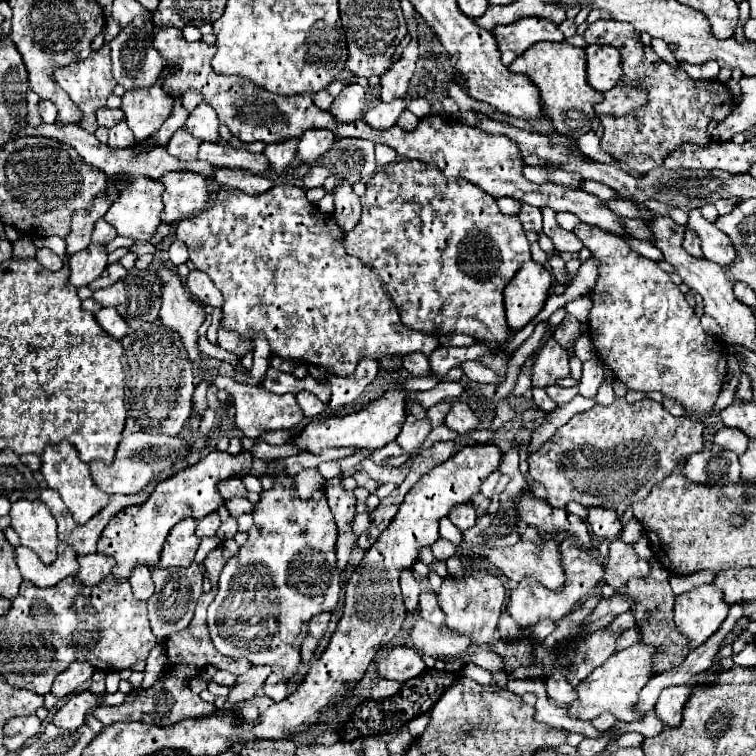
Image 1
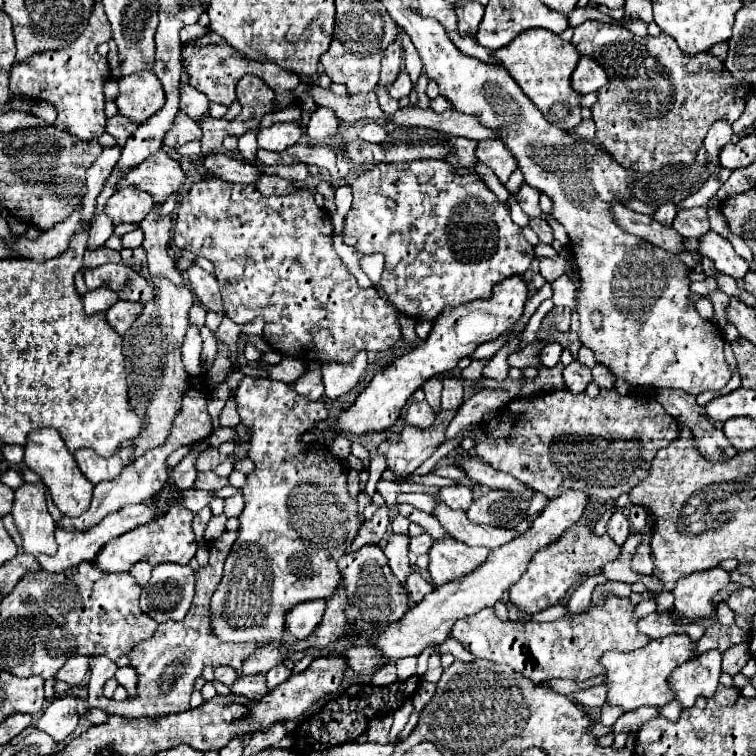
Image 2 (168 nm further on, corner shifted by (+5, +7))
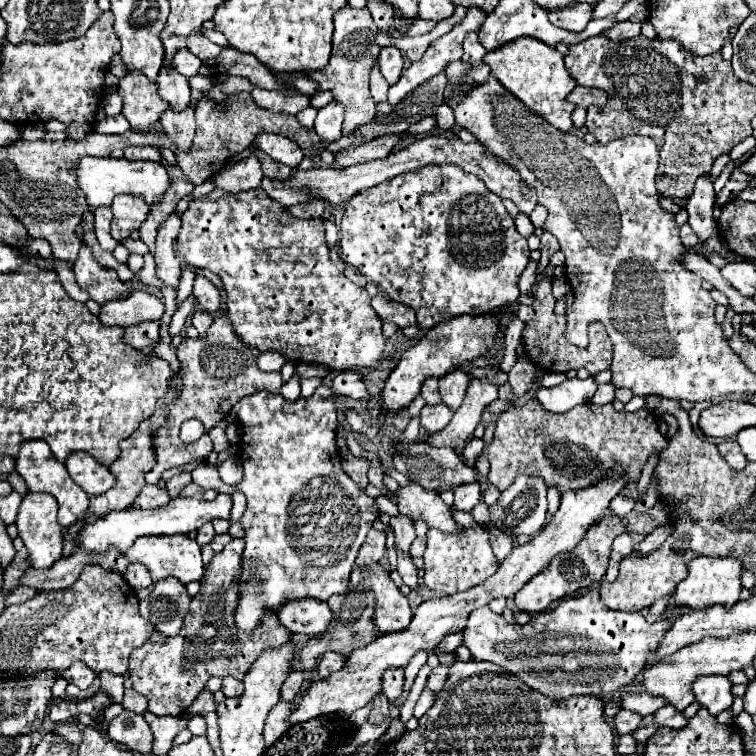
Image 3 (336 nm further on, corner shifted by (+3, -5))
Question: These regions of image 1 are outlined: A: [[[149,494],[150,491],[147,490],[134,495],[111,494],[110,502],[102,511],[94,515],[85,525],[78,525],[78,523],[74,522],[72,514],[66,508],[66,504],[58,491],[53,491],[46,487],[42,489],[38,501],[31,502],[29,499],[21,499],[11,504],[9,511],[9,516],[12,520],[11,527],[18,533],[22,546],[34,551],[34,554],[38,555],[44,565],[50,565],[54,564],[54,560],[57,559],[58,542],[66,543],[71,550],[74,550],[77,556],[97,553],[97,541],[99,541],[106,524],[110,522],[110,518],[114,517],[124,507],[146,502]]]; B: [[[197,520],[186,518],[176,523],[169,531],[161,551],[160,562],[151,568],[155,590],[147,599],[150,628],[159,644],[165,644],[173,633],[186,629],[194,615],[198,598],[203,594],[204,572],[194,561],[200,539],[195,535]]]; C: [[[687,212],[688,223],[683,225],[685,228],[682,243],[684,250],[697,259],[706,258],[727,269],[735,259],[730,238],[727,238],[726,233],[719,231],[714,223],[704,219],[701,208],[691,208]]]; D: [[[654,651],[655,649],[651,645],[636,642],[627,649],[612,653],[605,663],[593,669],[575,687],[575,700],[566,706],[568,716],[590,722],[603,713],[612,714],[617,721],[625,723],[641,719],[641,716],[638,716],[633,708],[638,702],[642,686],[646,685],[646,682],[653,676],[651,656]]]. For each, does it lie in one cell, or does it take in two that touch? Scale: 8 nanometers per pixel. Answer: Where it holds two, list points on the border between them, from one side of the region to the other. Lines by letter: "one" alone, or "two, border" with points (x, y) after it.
A: two, border (38, 500), (47, 507), (56, 522), (56, 535), (59, 541)
B: two, border (193, 559), (188, 566), (155, 568)
C: two, border (685, 230), (692, 230), (697, 236), (704, 257)
D: one

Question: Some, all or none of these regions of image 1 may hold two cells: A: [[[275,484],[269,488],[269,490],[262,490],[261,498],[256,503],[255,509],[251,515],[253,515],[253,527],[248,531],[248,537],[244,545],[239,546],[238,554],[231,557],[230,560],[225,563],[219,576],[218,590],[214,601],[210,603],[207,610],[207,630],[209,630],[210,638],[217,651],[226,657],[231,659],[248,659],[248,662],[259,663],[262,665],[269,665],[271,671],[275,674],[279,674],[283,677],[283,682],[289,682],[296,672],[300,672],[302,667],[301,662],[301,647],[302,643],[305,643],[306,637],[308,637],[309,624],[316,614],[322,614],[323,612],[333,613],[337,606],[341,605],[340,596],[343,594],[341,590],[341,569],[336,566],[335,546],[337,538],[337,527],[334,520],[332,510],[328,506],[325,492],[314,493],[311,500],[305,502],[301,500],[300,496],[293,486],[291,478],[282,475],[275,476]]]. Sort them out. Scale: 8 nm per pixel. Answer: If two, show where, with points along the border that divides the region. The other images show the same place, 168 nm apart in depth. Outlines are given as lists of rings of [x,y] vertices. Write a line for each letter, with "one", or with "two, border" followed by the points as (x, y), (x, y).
A: one

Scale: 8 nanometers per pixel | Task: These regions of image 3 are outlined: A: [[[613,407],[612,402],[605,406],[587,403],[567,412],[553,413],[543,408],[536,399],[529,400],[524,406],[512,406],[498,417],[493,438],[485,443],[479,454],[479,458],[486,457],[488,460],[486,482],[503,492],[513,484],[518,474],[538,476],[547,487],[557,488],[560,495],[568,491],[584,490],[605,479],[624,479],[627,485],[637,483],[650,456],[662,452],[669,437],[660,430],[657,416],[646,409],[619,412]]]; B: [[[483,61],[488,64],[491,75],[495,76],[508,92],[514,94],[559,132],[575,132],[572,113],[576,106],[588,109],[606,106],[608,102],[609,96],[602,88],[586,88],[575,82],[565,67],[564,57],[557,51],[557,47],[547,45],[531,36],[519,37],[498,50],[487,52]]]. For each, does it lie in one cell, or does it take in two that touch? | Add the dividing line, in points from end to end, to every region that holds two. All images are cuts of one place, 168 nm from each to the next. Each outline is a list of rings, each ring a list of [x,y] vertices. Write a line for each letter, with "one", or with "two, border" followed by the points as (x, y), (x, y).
A: one
B: two, border (577, 84), (566, 96), (568, 101), (576, 105)

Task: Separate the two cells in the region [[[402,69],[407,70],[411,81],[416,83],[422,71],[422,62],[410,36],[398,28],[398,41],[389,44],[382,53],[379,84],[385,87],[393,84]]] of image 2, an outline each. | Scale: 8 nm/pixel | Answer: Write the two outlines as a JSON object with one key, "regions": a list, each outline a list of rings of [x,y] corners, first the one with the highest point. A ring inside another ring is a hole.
{"regions":[[[[398,28],[398,42],[403,47],[404,52],[404,69],[407,70],[411,81],[416,83],[421,74],[422,62],[410,36],[401,28]]],[[[397,41],[389,44],[385,53],[382,53],[379,84],[385,87],[393,84],[402,69],[404,69],[404,52]]]]}

